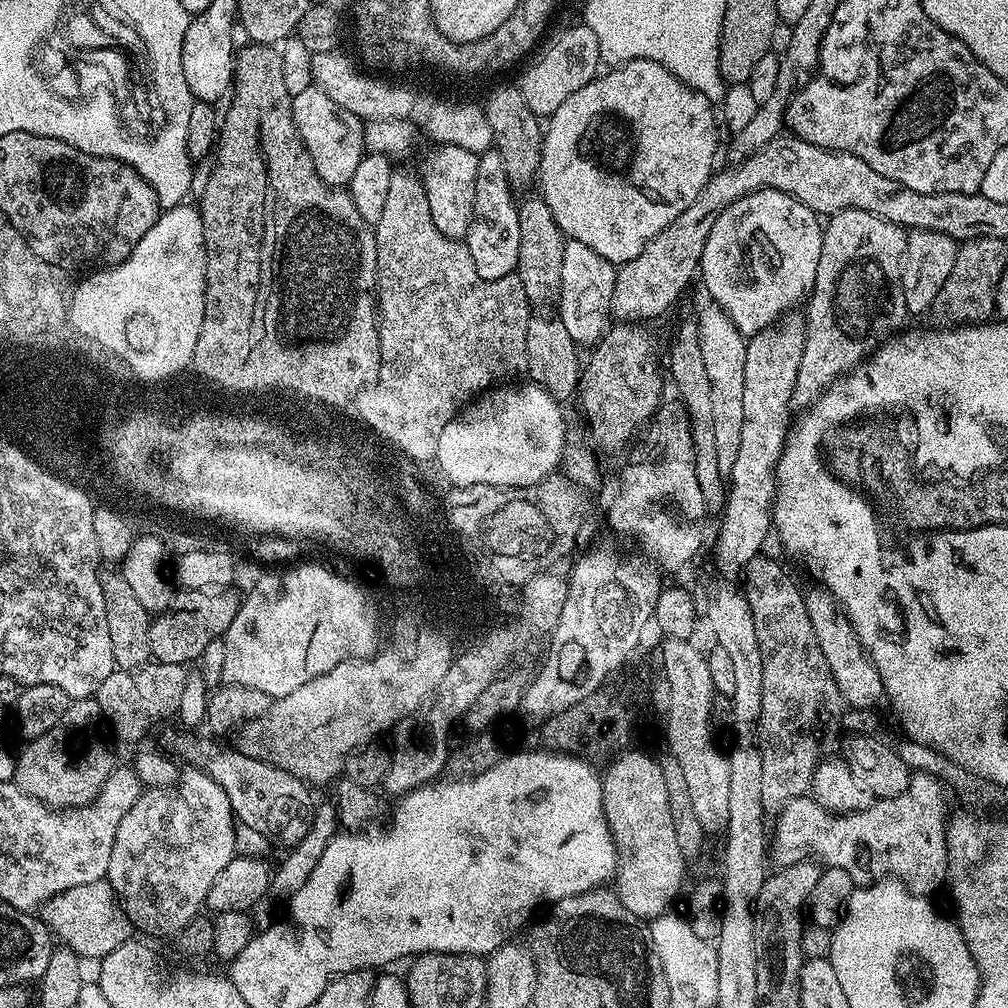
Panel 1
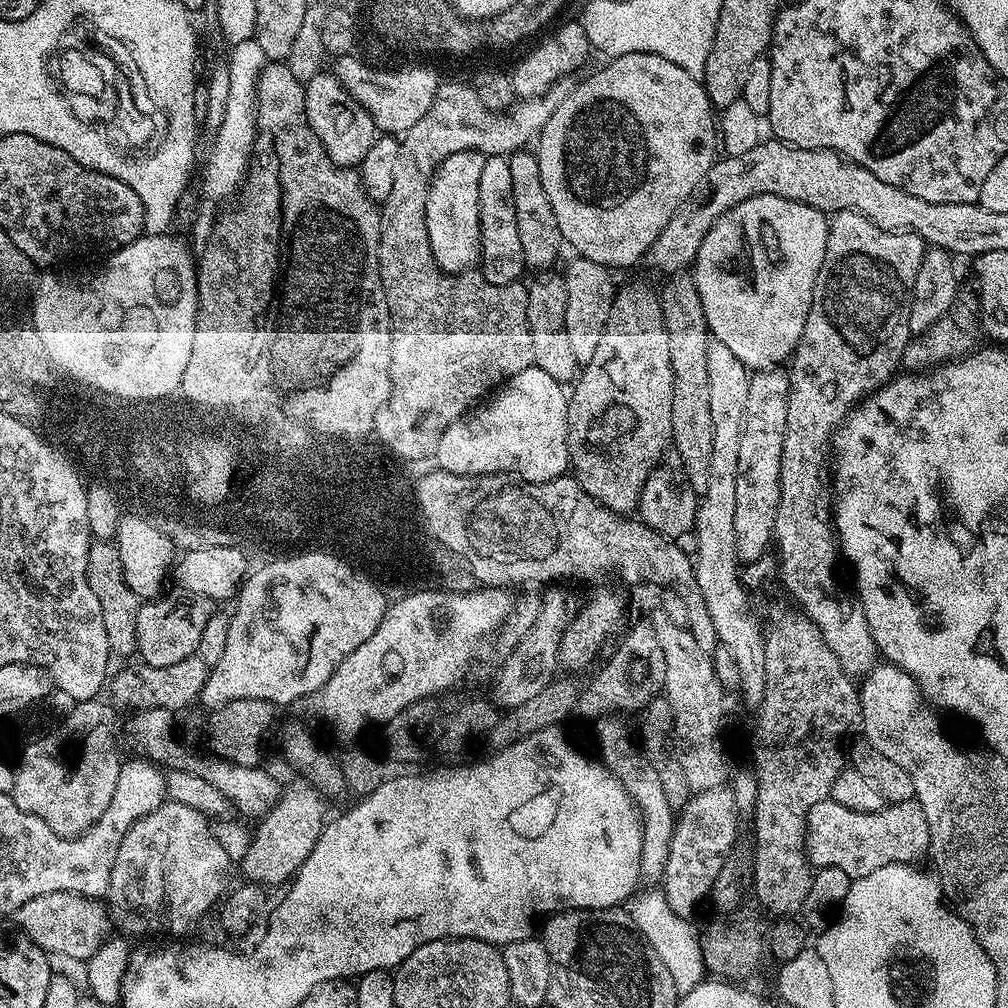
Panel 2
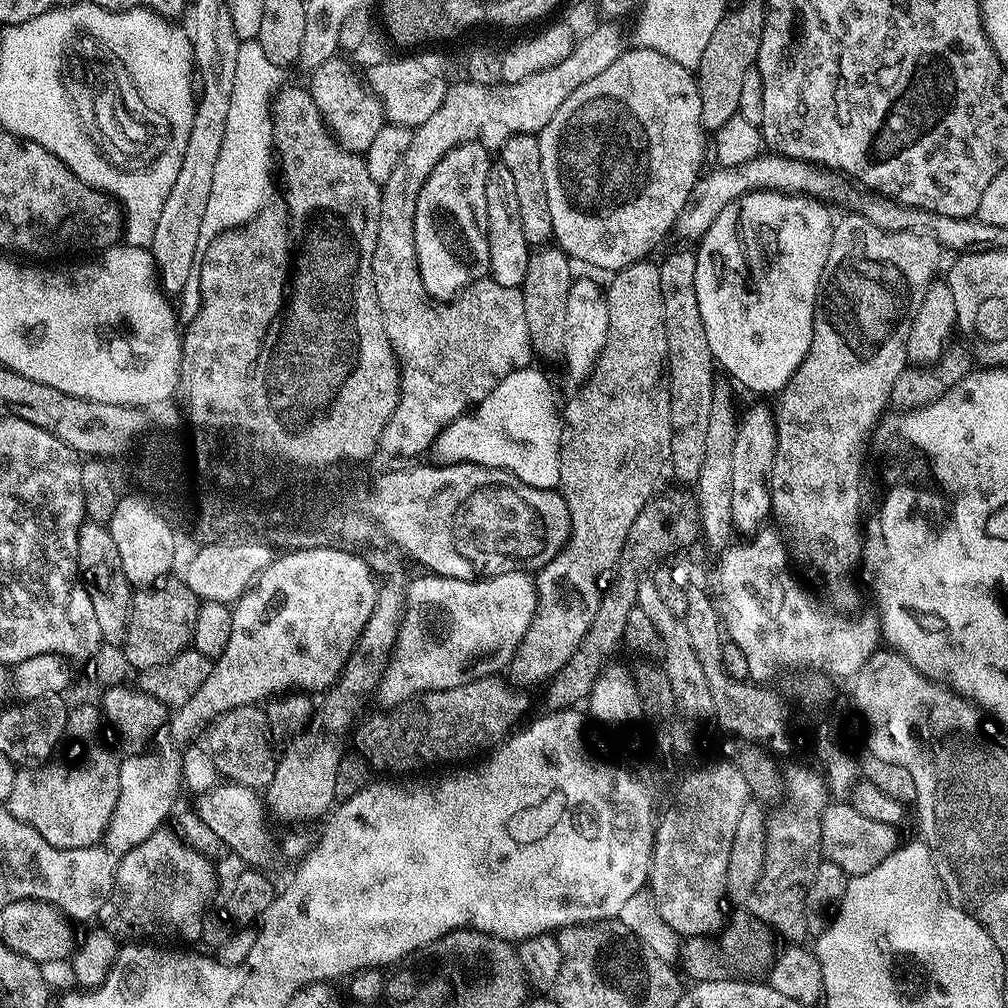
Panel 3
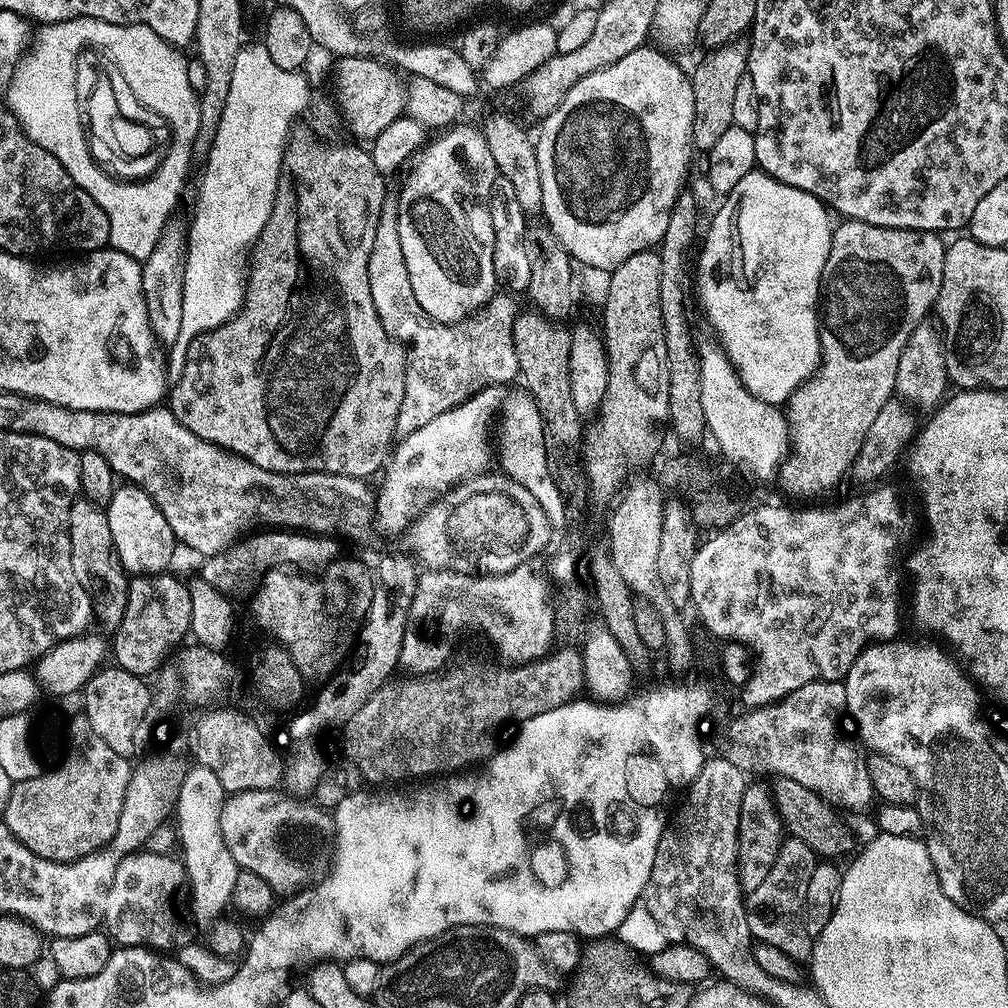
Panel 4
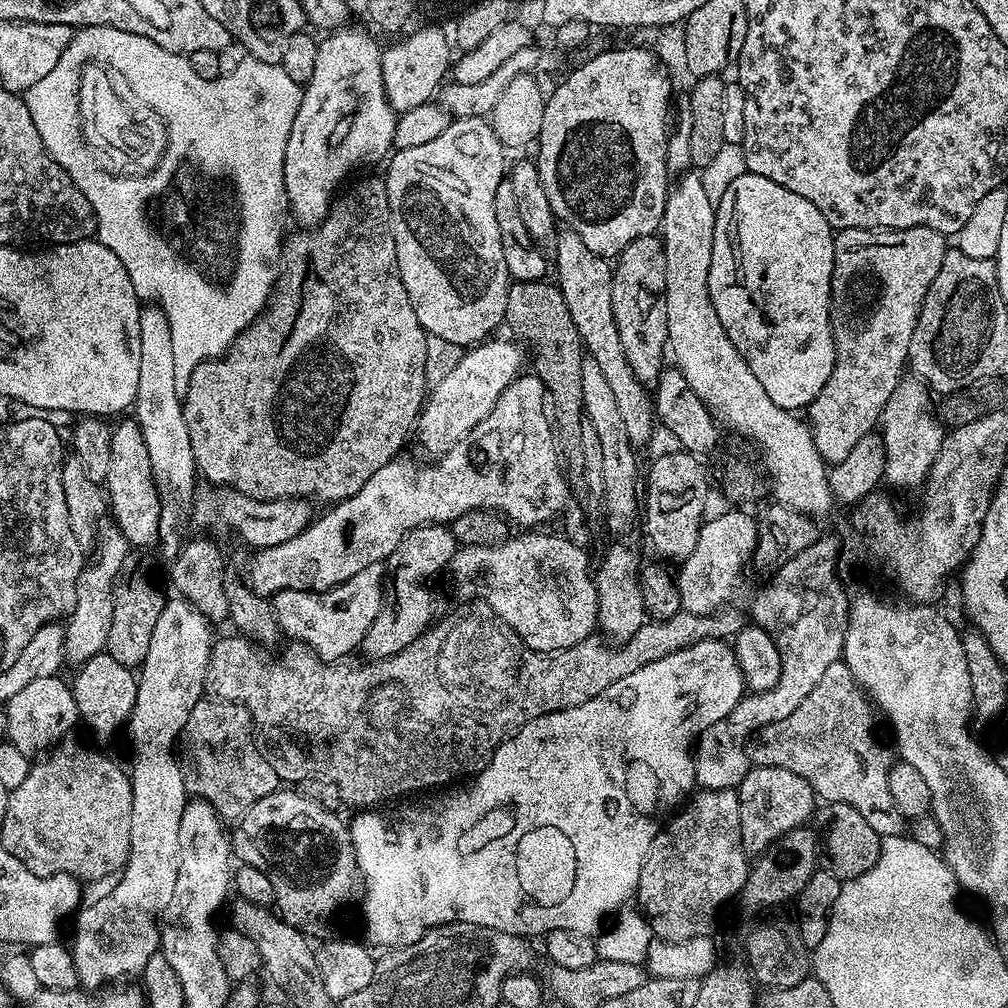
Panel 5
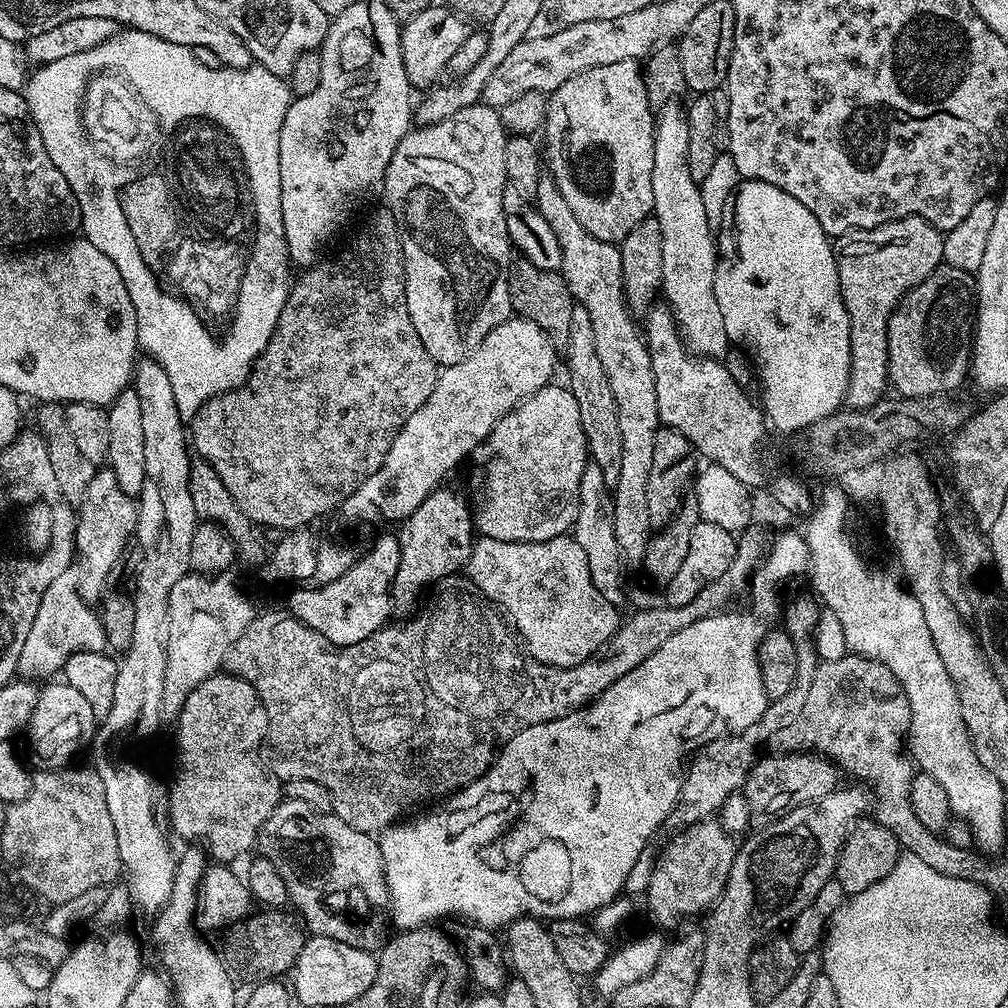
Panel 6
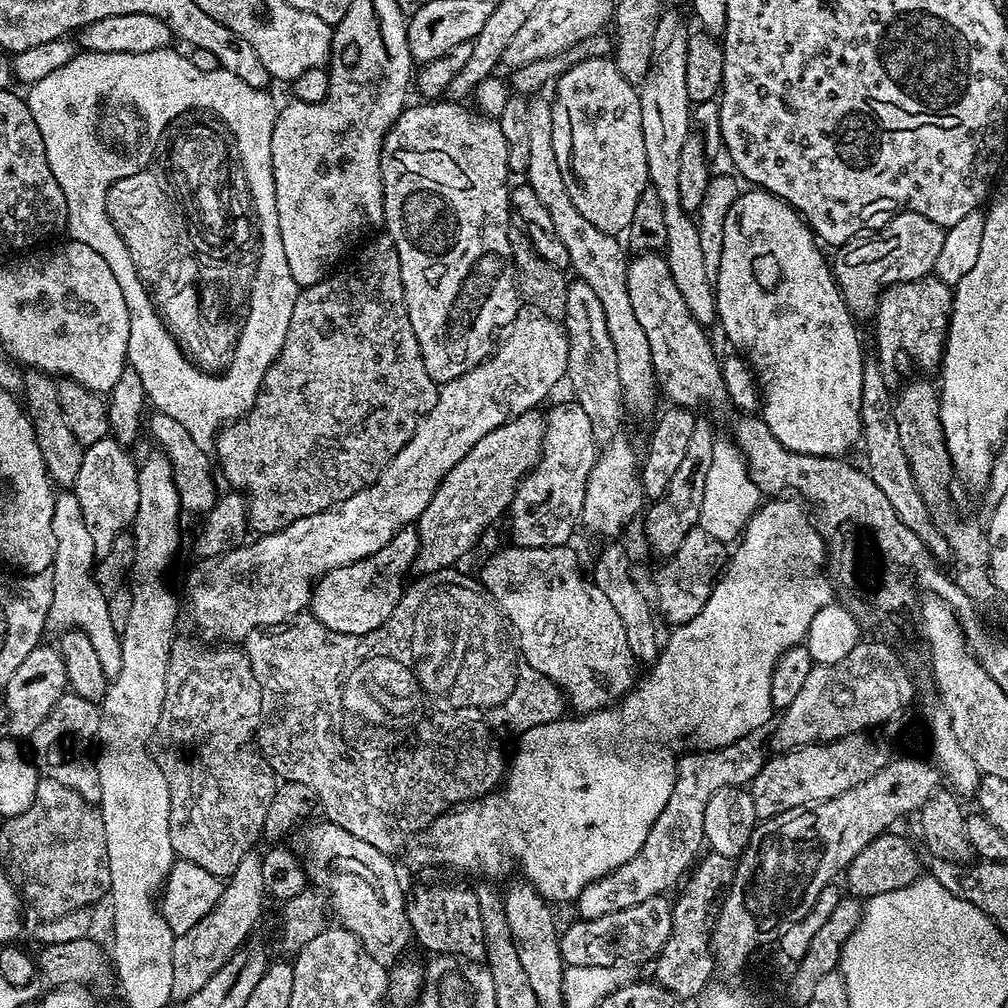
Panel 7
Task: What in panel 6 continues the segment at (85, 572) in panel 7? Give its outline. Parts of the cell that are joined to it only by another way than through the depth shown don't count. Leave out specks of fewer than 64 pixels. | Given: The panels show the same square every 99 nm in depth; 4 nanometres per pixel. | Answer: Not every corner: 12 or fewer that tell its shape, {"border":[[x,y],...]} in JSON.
{"border":[[67,571],[46,586],[16,670],[55,677],[104,652],[97,609]]}

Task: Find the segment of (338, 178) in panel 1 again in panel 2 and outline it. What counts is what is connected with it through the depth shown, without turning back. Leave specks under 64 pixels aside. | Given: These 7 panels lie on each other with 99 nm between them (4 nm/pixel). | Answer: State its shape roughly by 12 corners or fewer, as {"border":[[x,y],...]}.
{"border":[[331,71],[304,84],[314,134],[337,166],[356,168],[376,123]]}

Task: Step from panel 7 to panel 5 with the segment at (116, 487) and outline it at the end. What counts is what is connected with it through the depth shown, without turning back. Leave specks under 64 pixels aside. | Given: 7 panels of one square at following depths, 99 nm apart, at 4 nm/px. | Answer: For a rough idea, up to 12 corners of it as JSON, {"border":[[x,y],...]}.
{"border":[[101,523],[76,580],[64,658],[82,665],[105,651],[112,583],[130,545]]}

